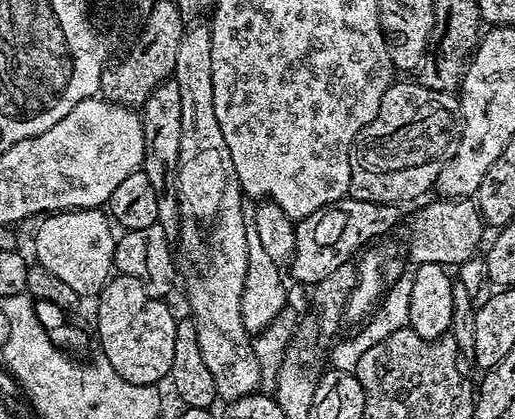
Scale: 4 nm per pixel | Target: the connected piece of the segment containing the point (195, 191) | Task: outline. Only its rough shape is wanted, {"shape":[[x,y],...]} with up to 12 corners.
{"shape":[[189,25],[178,250],[225,403],[260,387],[242,324],[246,195],[214,112],[212,32]]}

